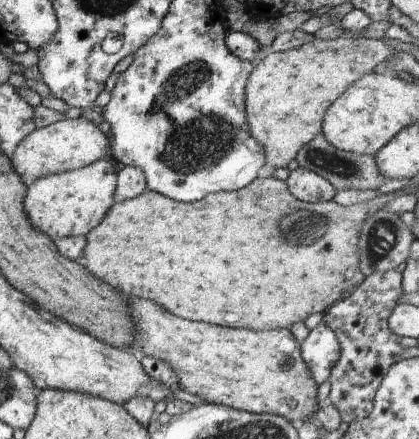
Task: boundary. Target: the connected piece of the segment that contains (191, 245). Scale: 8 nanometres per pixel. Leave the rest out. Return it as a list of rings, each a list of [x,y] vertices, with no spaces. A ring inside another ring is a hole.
[[[270,176],[268,179],[256,178],[246,188],[210,193],[200,201],[194,203],[178,203],[174,199],[150,189],[144,190],[140,195],[115,201],[102,217],[100,223],[93,227],[86,235],[86,247],[82,251],[82,257],[78,261],[98,279],[112,285],[124,295],[150,299],[162,309],[166,309],[172,315],[192,319],[192,321],[206,321],[214,325],[226,325],[226,327],[248,327],[250,330],[273,330],[276,328],[289,329],[296,323],[316,313],[325,313],[336,302],[350,297],[366,275],[360,269],[360,227],[362,223],[372,217],[374,213],[384,210],[387,201],[394,201],[398,193],[389,192],[387,195],[379,195],[374,199],[352,204],[340,205],[332,200],[320,203],[302,202],[296,199],[288,189],[287,182]]]

